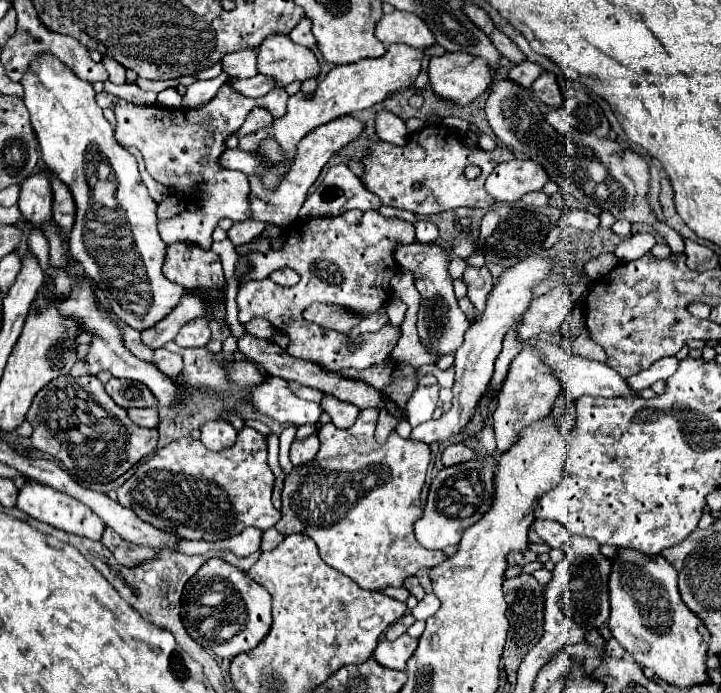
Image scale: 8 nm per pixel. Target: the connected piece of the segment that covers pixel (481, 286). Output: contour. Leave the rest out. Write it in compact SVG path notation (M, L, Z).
M466 266L464 270L464 282L468 286L468 298L472 300L472 304L476 306L476 312L482 314L484 310L484 302L494 286L492 274L486 266L476 268L476 266Z

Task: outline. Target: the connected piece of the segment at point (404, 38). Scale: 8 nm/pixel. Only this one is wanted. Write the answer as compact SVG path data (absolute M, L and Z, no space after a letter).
M394 10L390 14L384 14L376 24L376 36L384 46L390 46L394 42L402 42L414 48L426 48L434 44L434 34L418 18L416 14L406 14L400 10Z

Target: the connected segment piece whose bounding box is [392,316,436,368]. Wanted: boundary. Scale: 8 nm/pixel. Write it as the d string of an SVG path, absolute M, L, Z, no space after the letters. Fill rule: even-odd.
M406 316L404 318L404 324L402 324L402 336L396 344L396 348L392 350L392 358L394 362L408 362L412 366L424 366L424 364L434 364L436 362L436 354L428 352L420 340L418 340L418 334L416 330L408 330L408 322L416 322L412 320L412 316Z

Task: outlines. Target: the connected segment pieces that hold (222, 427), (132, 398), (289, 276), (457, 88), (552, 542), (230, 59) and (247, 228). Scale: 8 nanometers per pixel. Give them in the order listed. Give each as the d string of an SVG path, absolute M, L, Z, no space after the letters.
M214 420L214 422L206 422L202 428L202 442L208 450L212 452L222 452L230 446L234 446L236 442L236 436L238 436L238 430L226 422L226 420Z
M110 378L106 382L106 392L122 408L156 406L154 394L150 394L150 390L140 382L130 382L130 380L122 380L122 378Z
M280 268L280 270L274 270L270 274L270 280L276 282L276 284L280 284L280 286L294 286L300 280L300 276L292 268Z
M454 52L430 58L430 88L436 96L458 106L472 104L492 82L488 64L472 54Z
M536 520L534 530L538 536L552 548L562 548L566 550L572 542L572 534L560 524L560 522L550 522L550 520Z
M240 50L226 54L222 58L222 70L230 78L252 78L258 74L256 70L256 50Z
M246 220L246 222L236 222L230 230L228 230L228 240L238 246L238 244L246 244L250 240L254 240L256 236L262 234L262 230L268 227L268 223L264 222L252 222L252 220Z

